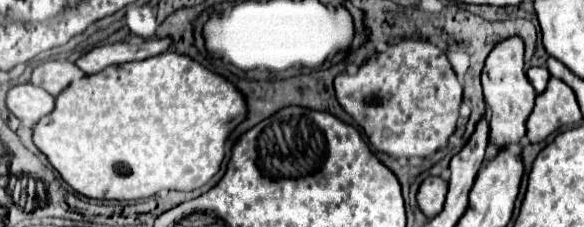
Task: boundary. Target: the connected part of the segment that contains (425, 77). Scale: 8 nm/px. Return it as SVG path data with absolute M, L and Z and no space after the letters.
M403 39L401 43L391 45L387 53L379 53L377 57L369 59L357 75L337 75L335 93L339 105L355 119L377 151L383 151L395 159L409 159L427 157L447 145L447 139L457 127L463 87L459 85L457 73L453 71L443 49L425 39Z

